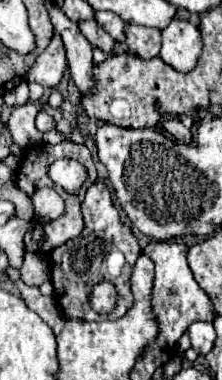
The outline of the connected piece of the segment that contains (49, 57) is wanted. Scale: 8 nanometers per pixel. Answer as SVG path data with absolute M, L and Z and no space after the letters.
M54 34L48 48L36 58L34 66L26 74L26 80L28 82L34 80L34 82L42 84L44 88L54 88L62 80L64 70L66 70L64 44L62 44L62 38L58 34Z

